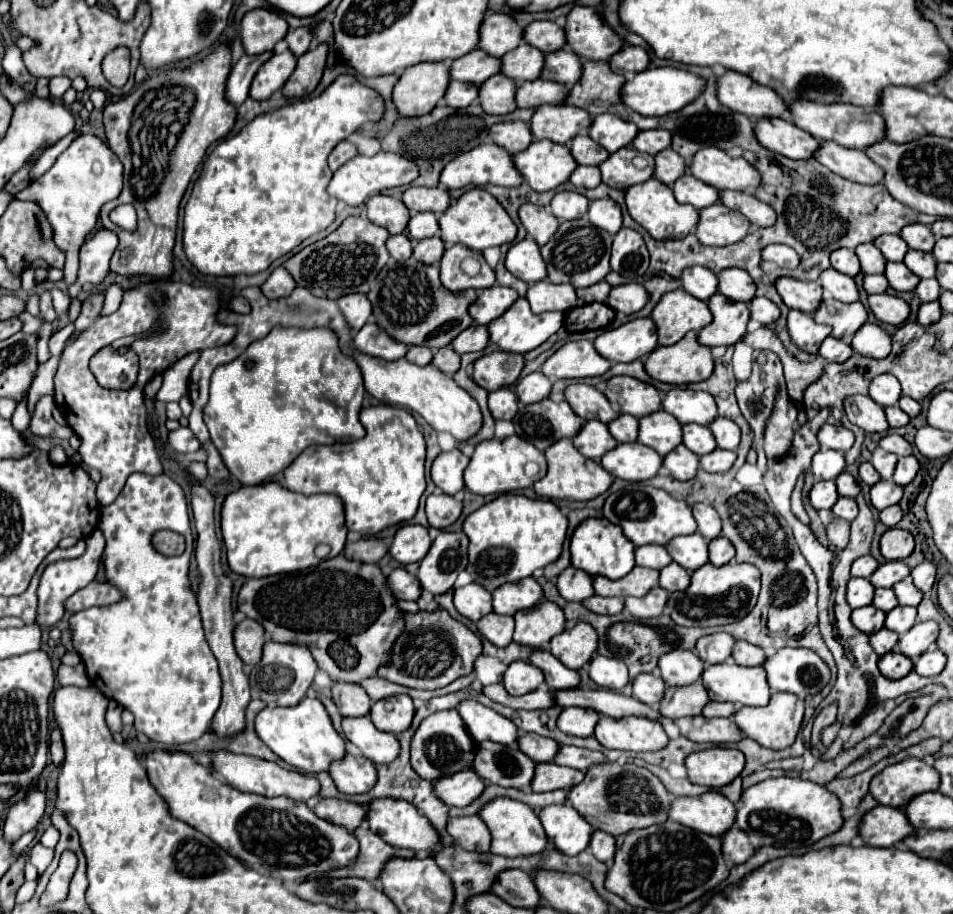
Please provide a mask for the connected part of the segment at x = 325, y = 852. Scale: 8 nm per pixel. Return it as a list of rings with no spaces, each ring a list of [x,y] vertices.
[[[150,750],[146,754],[146,772],[150,784],[170,804],[174,818],[188,822],[242,864],[264,874],[282,880],[306,880],[332,868],[346,868],[358,858],[360,846],[356,836],[342,826],[318,818],[304,802],[244,794],[224,784],[184,752]]]

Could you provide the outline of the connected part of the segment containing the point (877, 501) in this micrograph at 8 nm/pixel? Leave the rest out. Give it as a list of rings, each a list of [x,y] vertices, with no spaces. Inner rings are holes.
[[[880,480],[872,486],[870,490],[870,500],[872,500],[872,506],[876,510],[884,510],[892,504],[898,504],[902,500],[902,494],[904,494],[904,488],[898,486],[896,482],[892,480]]]

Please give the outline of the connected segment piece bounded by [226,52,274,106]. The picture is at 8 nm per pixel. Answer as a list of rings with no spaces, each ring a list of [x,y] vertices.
[[[264,52],[264,54],[256,54],[256,56],[248,56],[244,54],[234,66],[232,72],[228,76],[228,84],[226,84],[226,98],[230,104],[240,106],[246,98],[248,98],[248,90],[250,90],[250,82],[254,78],[254,74],[258,72],[258,68],[272,56],[274,52]]]

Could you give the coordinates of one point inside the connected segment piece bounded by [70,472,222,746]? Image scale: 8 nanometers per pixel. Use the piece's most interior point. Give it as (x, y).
(148, 652)

